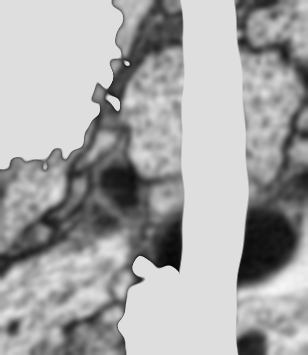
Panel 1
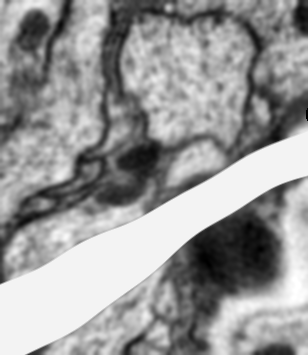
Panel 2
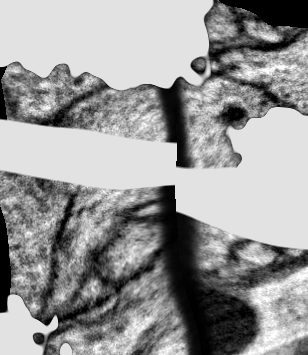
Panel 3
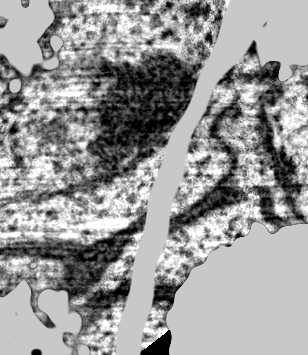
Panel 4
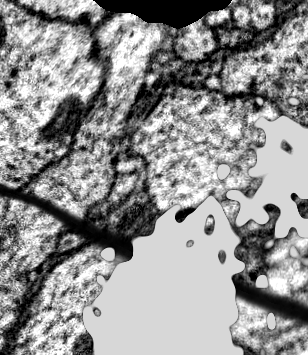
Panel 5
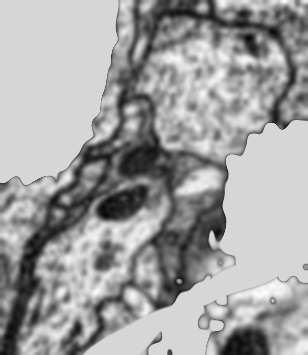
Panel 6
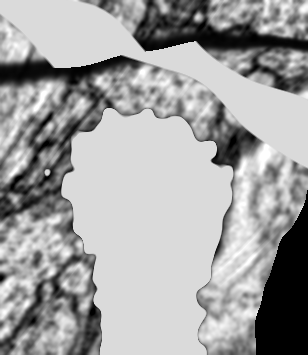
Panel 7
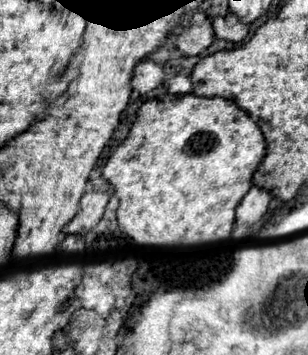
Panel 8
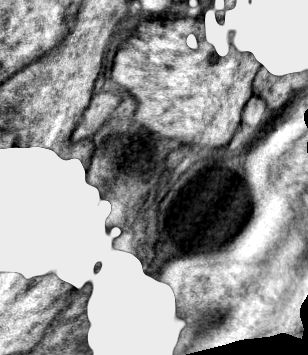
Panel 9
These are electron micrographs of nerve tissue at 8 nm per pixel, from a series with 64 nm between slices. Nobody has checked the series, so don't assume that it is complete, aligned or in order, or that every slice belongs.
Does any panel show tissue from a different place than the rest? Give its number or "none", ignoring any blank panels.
4

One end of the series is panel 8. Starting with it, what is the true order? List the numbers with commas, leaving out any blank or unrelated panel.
8, 3, 9, 7, 1, 2, 5, 6

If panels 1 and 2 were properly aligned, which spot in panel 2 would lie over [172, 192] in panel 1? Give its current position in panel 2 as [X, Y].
[195, 154]

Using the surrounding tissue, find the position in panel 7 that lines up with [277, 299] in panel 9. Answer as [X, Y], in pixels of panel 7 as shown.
[221, 316]

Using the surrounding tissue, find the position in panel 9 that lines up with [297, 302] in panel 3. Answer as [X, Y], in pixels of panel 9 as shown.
[281, 168]

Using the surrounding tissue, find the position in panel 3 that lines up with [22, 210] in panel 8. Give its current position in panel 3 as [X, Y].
[78, 193]

